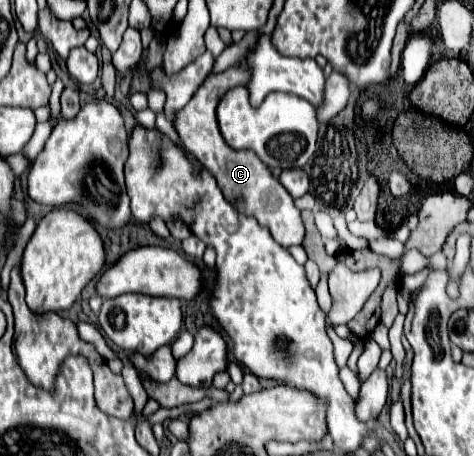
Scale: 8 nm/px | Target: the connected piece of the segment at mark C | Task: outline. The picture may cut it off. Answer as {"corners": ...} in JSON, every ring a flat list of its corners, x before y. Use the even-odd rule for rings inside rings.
{"corners":[[230,67,220,73,210,73,208,79,198,87,198,91,192,95,190,103,174,115,174,129,178,131,184,147,204,163,216,177,220,189,224,191,228,201,234,201,240,211,246,215,254,215,260,225,268,227,272,237,284,247,302,245,304,241,304,223,300,217,300,209,294,205,294,199,290,193,280,185,278,179,272,177,268,167,252,153,252,151,234,151,226,145,226,141,220,135,218,121,216,121,216,105,228,89,236,85,244,85,248,81,248,71,242,67]]}

